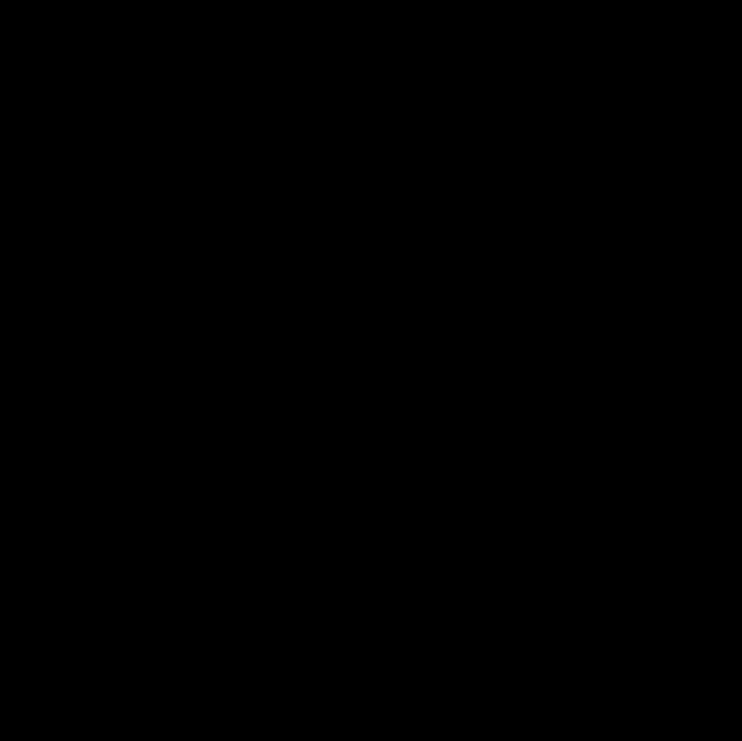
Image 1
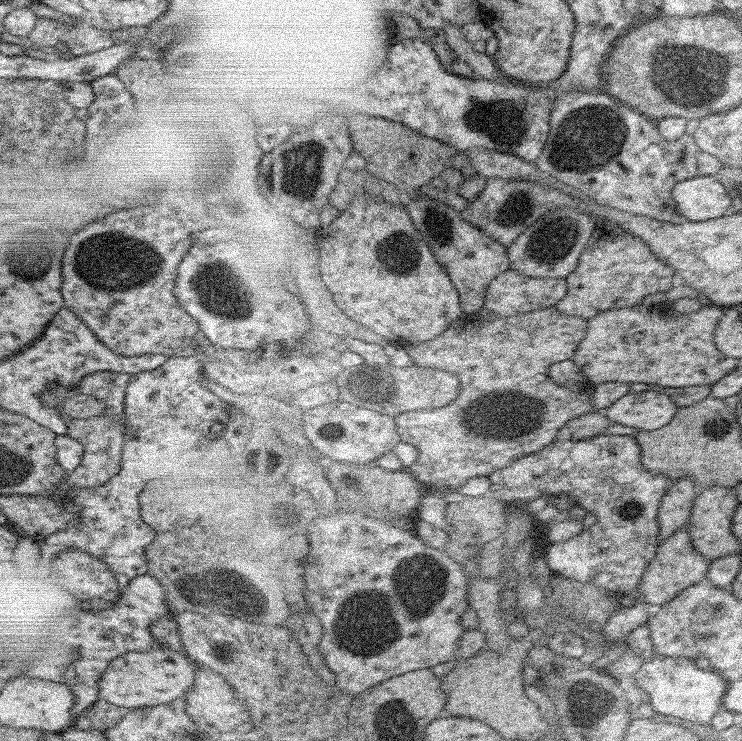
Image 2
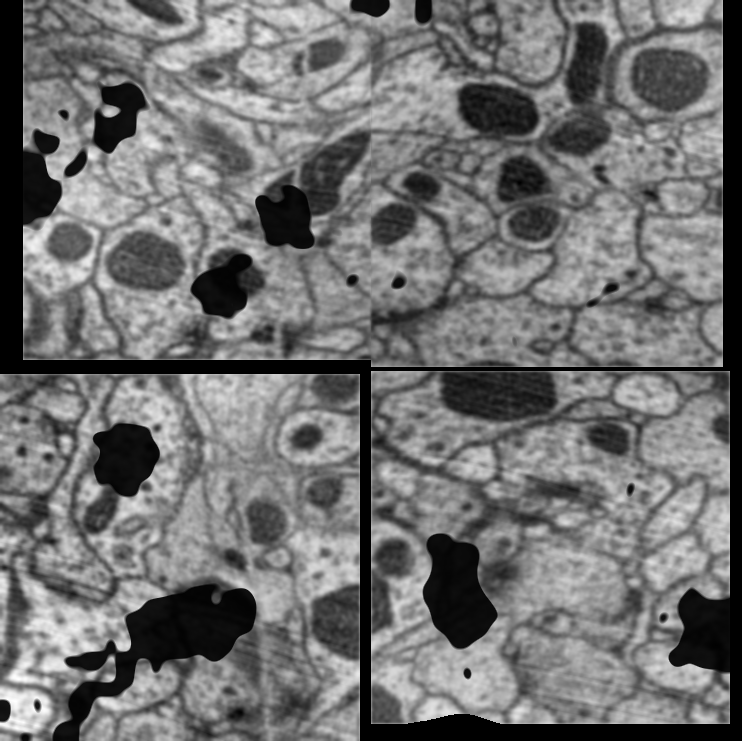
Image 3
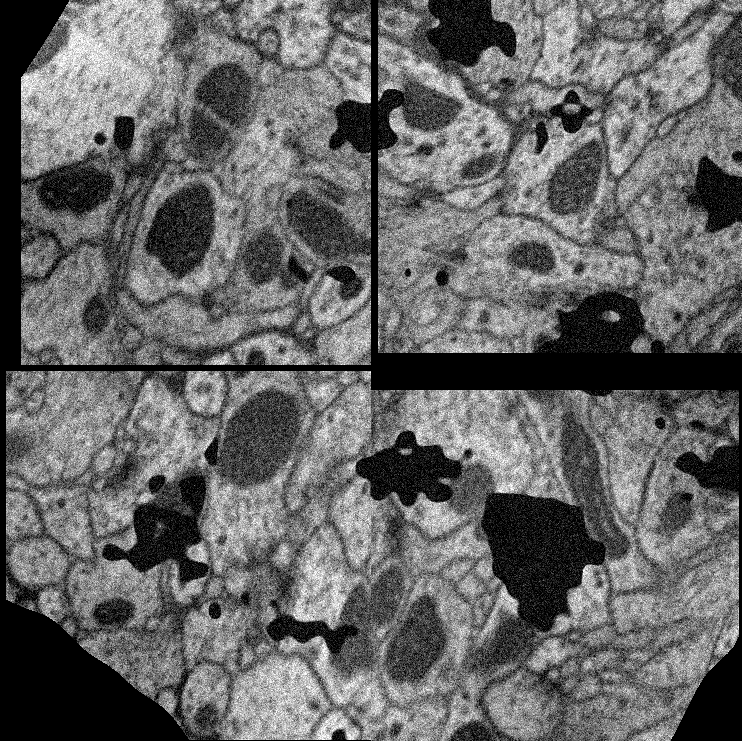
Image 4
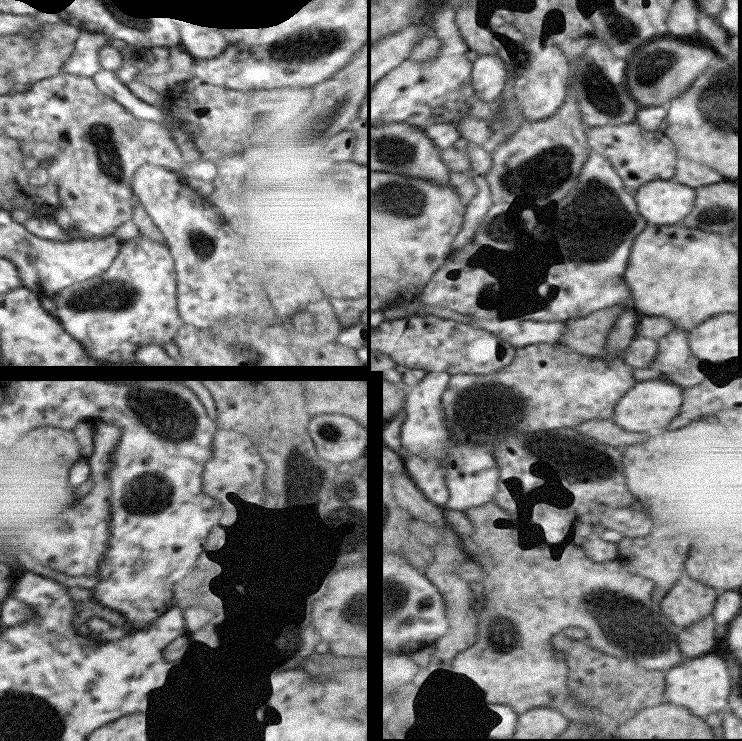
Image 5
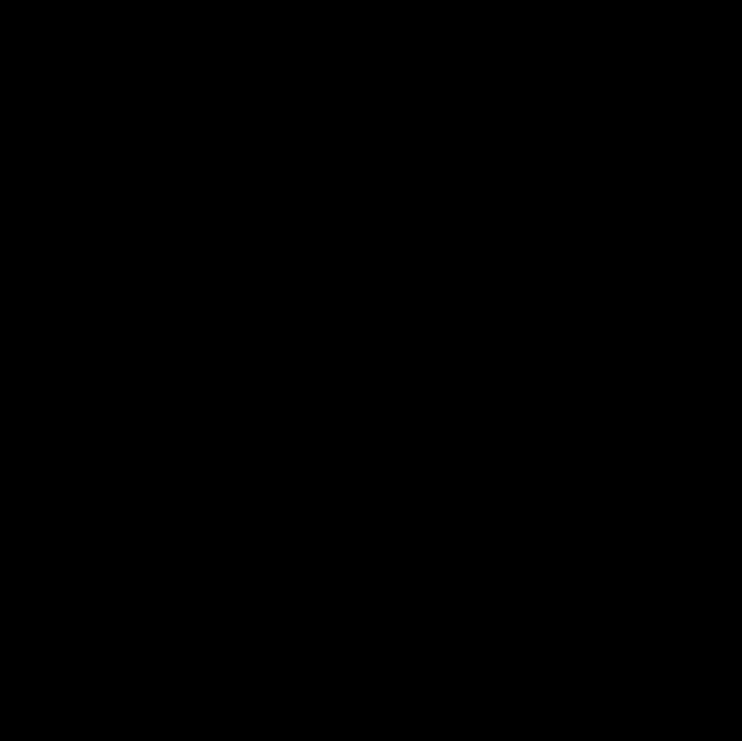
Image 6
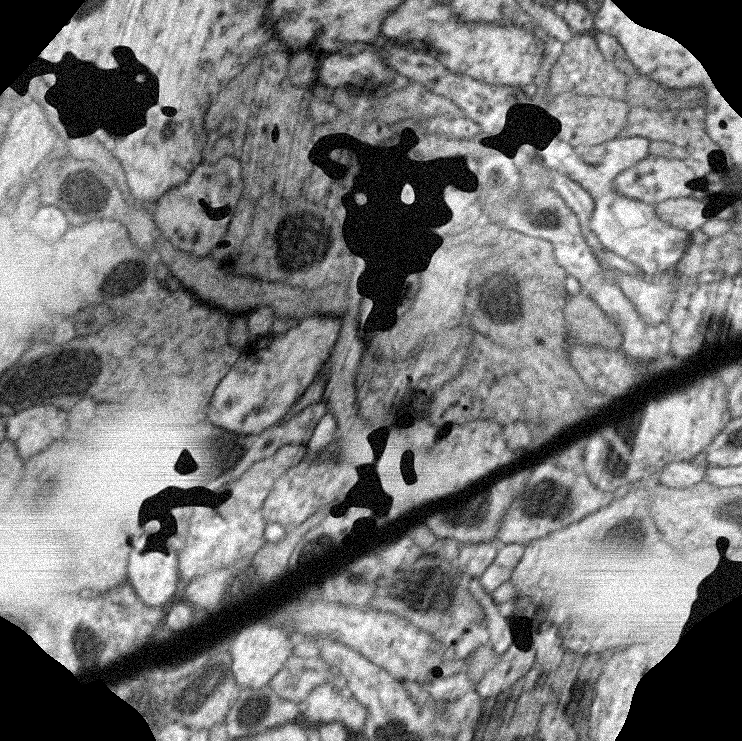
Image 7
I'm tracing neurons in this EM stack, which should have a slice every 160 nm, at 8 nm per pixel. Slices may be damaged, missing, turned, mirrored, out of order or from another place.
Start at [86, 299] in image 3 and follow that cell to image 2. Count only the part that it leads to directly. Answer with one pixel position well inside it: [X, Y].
[67, 350]

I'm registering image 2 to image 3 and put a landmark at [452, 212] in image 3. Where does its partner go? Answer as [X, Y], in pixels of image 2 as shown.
[458, 242]

